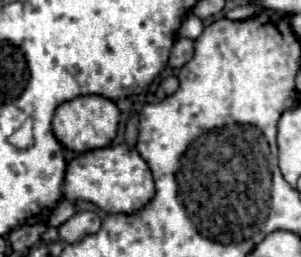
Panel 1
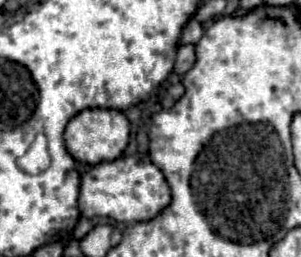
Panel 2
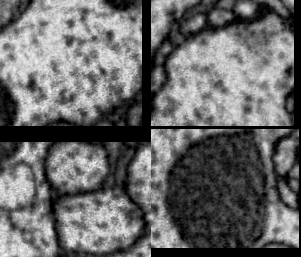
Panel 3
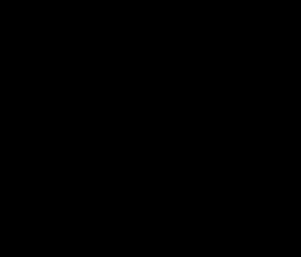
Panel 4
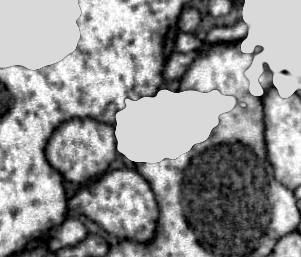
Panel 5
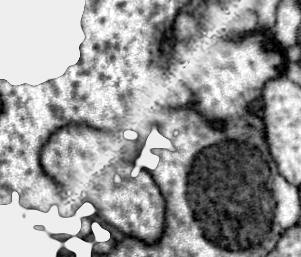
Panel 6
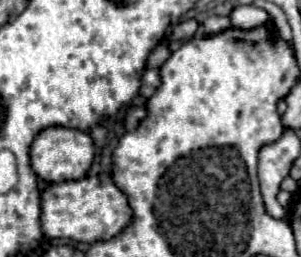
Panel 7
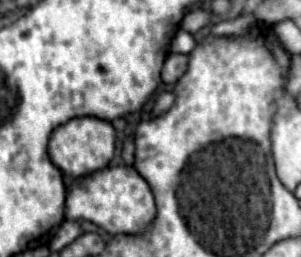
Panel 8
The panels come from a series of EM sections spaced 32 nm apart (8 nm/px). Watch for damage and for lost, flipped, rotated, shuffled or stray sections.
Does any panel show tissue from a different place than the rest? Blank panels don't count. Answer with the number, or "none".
none

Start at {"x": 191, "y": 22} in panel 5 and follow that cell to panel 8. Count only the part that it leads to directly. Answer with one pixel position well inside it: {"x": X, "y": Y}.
{"x": 194, "y": 21}

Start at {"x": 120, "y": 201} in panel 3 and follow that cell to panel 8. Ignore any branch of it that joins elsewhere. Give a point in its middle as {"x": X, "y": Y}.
{"x": 118, "y": 199}

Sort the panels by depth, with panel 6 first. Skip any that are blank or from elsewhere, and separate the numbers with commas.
6, 5, 8, 1, 2, 7, 3

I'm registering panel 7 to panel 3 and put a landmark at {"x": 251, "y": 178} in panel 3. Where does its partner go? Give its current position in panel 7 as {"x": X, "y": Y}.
{"x": 237, "y": 190}

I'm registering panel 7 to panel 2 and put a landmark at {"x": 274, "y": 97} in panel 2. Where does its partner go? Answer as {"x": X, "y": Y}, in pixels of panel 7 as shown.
{"x": 240, "y": 123}

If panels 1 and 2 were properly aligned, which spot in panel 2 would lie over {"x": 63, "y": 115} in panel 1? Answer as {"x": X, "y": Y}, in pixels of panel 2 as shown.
{"x": 74, "y": 132}

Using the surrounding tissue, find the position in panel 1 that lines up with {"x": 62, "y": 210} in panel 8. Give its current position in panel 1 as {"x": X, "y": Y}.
{"x": 62, "y": 187}

